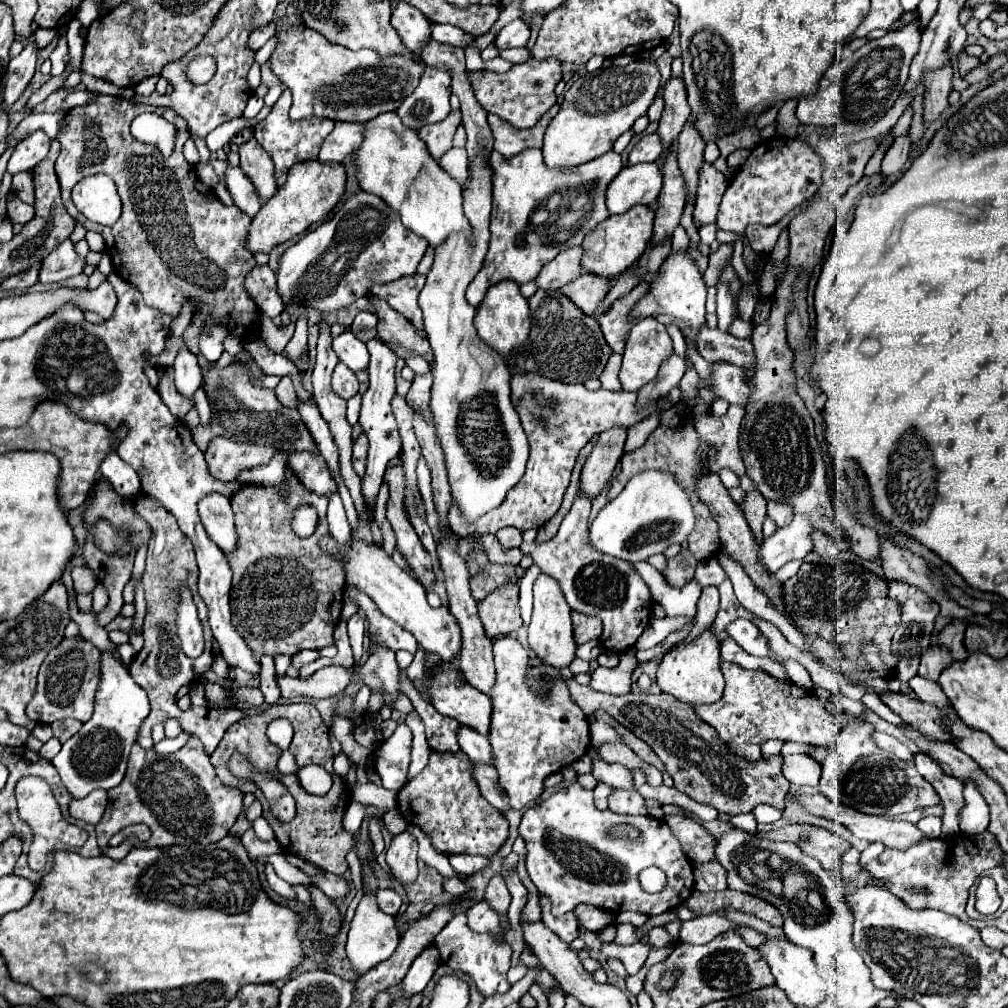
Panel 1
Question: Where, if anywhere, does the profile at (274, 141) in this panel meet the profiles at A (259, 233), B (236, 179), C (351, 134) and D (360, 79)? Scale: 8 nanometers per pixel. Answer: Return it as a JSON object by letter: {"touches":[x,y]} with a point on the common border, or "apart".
{"A":{"touches":[291,166]},"B":"apart","C":{"touches":[323,140]},"D":{"touches":[305,117]}}

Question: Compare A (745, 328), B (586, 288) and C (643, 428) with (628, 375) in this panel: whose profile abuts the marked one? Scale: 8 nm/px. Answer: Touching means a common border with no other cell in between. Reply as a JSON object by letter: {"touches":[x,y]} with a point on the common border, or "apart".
{"A":"apart","B":"apart","C":"apart"}

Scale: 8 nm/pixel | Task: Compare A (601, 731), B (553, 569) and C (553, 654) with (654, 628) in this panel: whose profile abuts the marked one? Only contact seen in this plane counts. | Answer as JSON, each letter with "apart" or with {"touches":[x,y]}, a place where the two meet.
{"A":"apart","B":{"touches":[642,632]},"C":"apart"}

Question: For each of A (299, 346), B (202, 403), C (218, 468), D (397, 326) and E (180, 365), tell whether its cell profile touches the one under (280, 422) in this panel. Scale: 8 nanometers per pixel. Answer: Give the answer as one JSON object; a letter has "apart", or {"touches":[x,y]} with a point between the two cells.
{"A":"apart","B":{"touches":[209,406]},"C":{"touches":[241,441]},"D":"apart","E":{"touches":[202,377]}}

